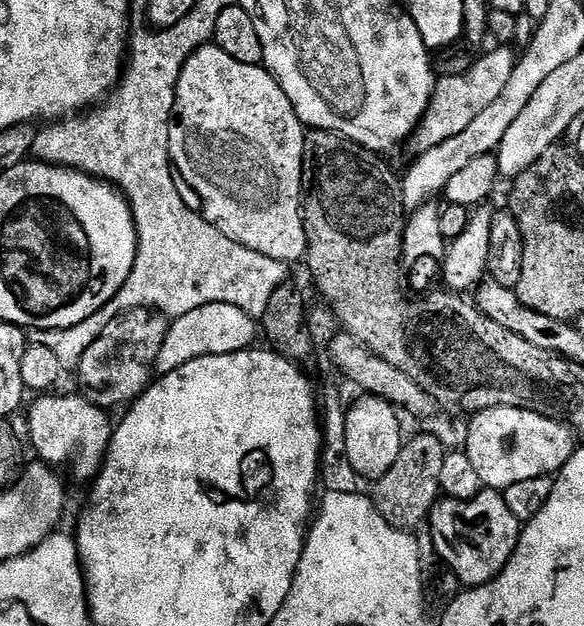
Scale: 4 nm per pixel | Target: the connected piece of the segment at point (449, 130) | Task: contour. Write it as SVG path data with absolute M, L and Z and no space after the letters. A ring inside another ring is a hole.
M502 48L498 52L483 55L481 62L476 62L465 74L456 74L453 78L441 77L436 84L436 91L432 94L432 102L424 114L418 127L418 139L424 148L437 146L454 136L458 132L466 132L476 116L482 116L490 104L494 104L502 92L506 92L506 84L510 84L512 73L518 61L517 55L512 55L511 49Z

